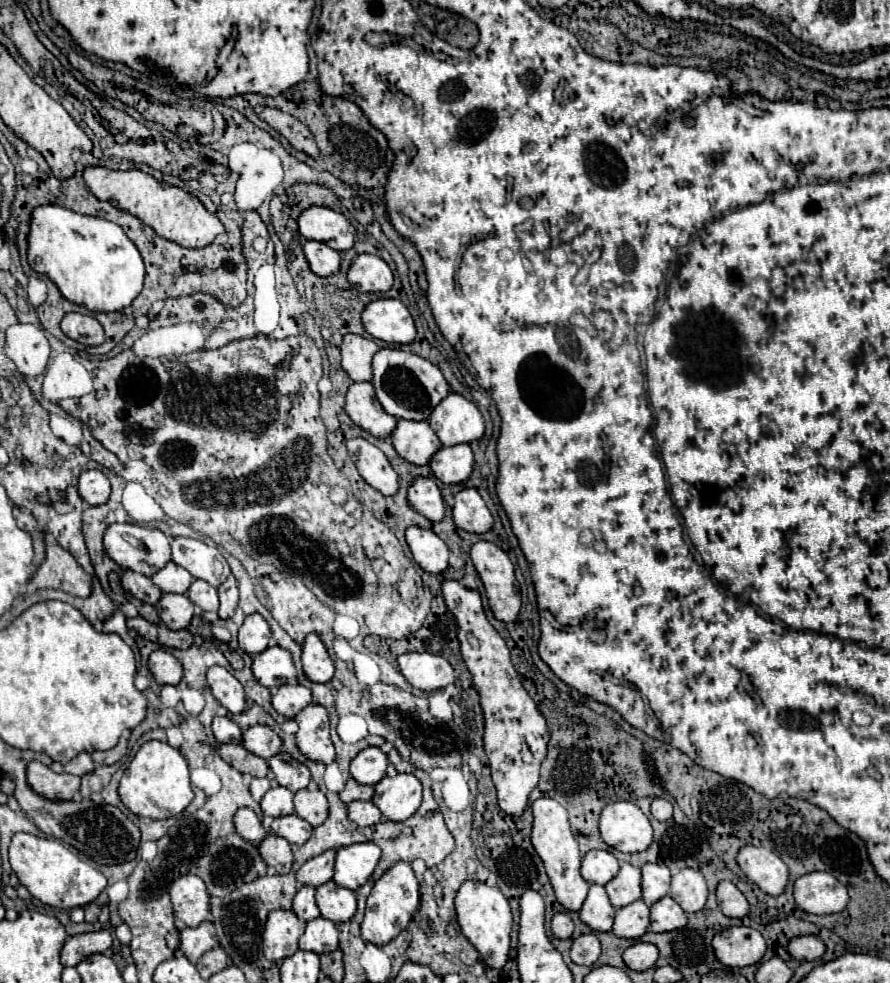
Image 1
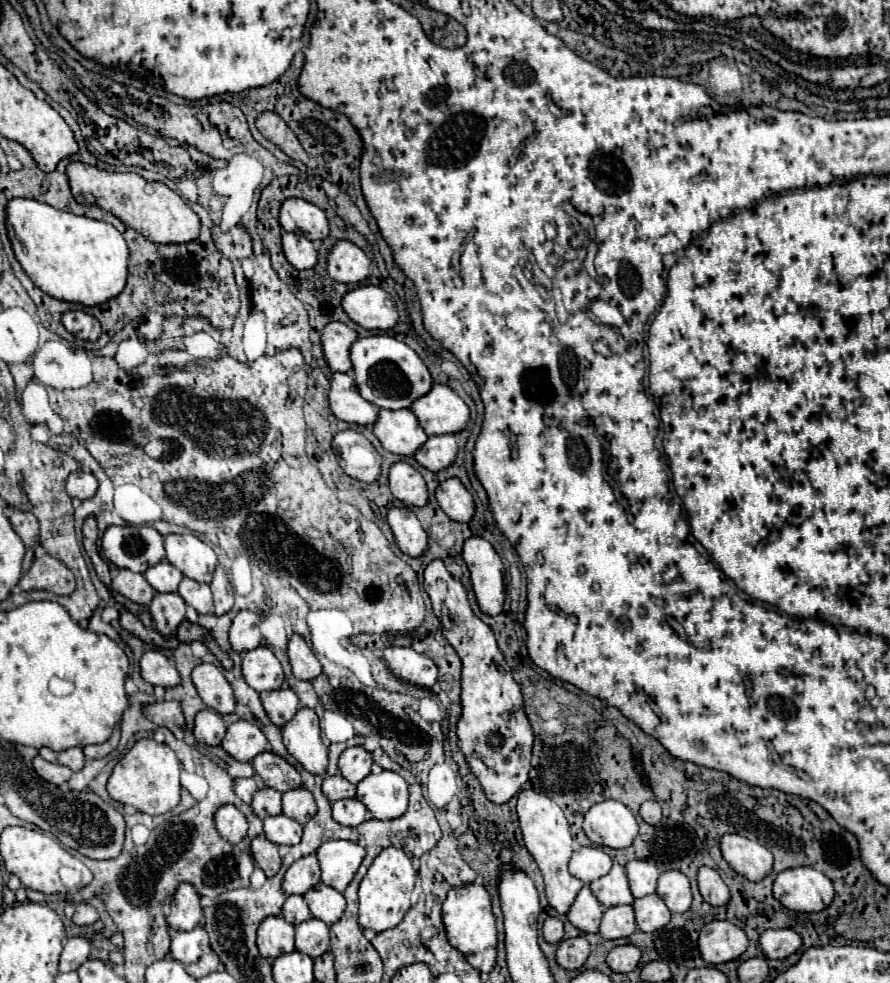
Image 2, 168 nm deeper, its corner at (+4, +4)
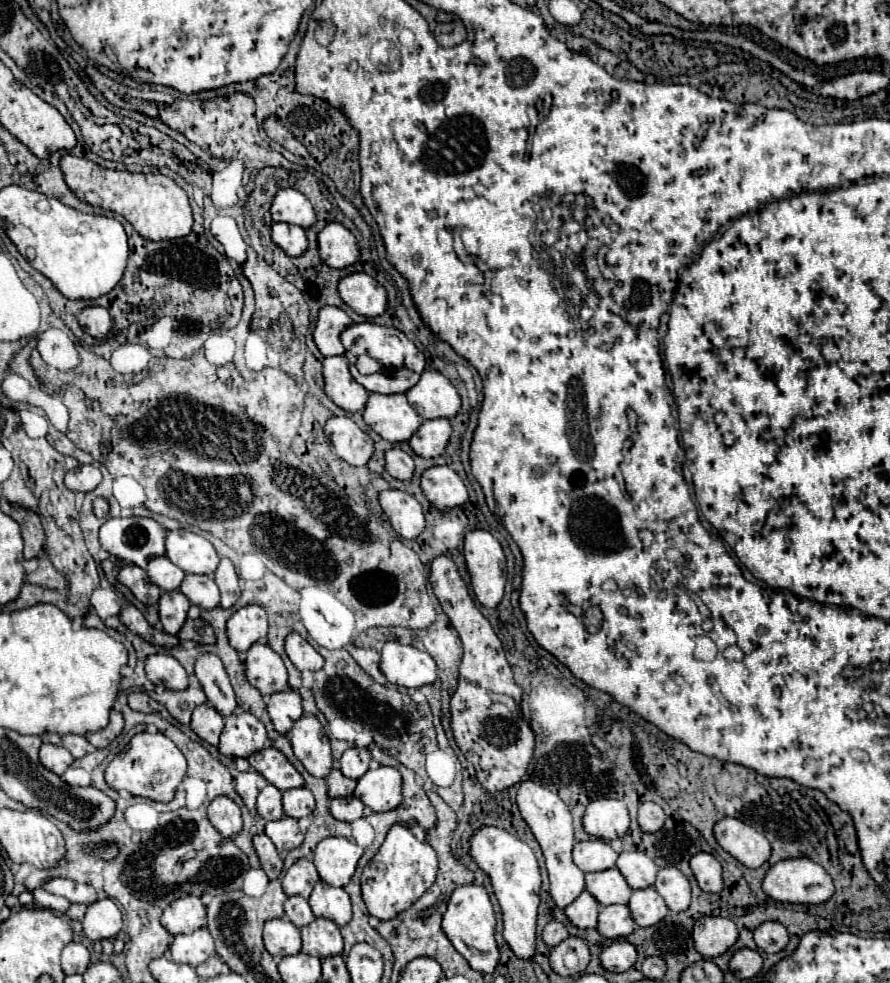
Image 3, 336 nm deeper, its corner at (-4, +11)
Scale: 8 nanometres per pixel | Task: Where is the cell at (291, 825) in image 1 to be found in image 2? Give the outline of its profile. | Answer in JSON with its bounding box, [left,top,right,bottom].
[263,815,303,845]

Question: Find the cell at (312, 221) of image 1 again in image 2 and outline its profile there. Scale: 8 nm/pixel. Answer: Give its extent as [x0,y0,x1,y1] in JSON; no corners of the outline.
[279,199,329,241]

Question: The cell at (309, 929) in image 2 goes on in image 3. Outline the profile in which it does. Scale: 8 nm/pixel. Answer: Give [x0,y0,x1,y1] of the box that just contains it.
[301,918,343,958]

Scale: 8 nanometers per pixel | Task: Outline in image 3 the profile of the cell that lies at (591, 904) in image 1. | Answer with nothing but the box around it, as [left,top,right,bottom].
[563,890,599,928]

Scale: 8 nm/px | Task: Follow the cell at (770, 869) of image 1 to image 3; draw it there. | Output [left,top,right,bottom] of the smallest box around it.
[713,818,771,868]

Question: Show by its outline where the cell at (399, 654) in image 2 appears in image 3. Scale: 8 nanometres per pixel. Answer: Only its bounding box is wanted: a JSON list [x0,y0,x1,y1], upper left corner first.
[379,642,437,688]

